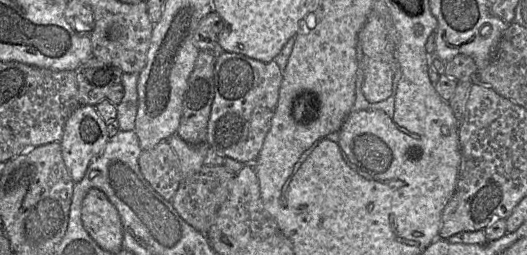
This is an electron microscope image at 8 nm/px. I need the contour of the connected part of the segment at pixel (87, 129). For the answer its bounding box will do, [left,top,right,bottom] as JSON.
[60,105,108,183]

